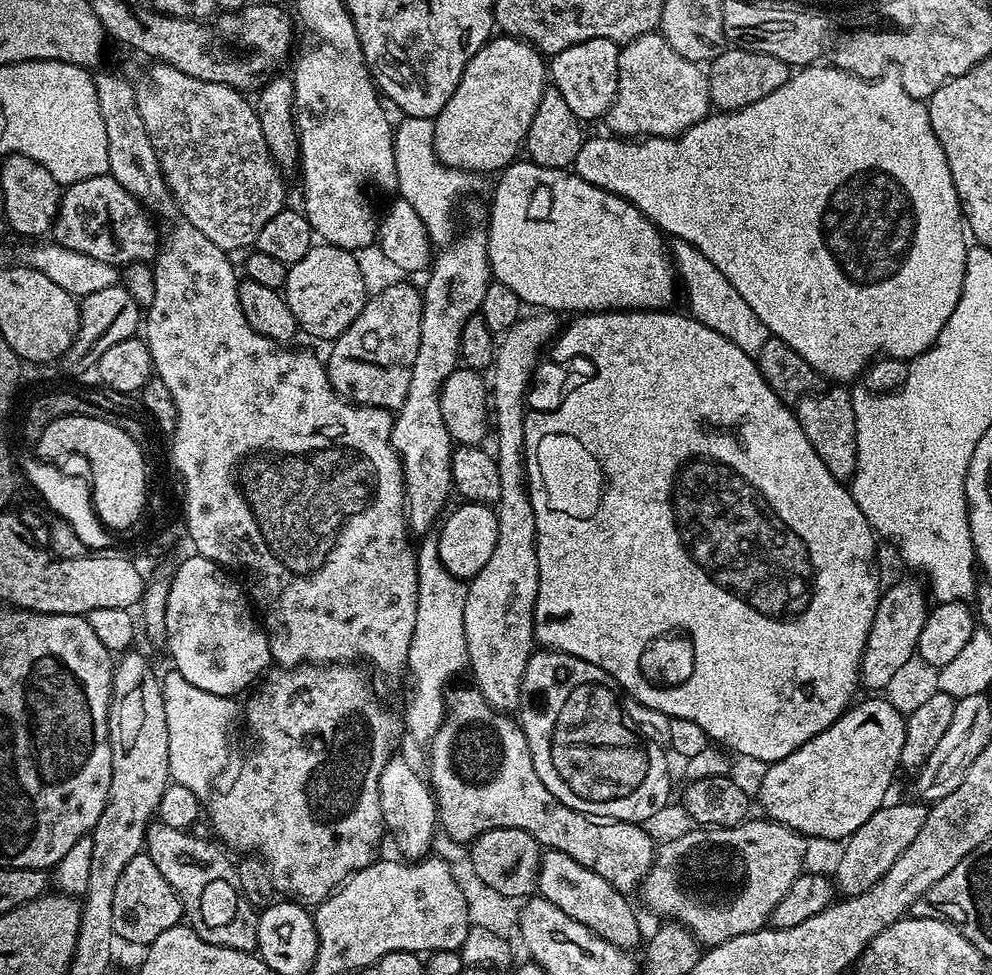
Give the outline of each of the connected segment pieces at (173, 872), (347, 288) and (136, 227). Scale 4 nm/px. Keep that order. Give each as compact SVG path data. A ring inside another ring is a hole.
M159 818L153 819L144 839L146 854L158 866L158 874L162 874L178 894L187 923L202 939L214 946L255 953L260 921L258 909L248 901L242 882L238 882L233 857L219 843L192 835L196 834L174 830L174 826L166 826Z
M323 242L313 243L306 258L290 265L282 295L294 314L299 331L316 340L331 342L358 318L366 299L364 272L356 261L357 253Z
M107 174L86 178L82 182L74 182L67 185L60 194L60 209L56 215L56 223L52 225L51 239L55 243L66 246L66 250L76 250L78 254L86 254L90 258L96 258L98 262L115 264L140 264L143 260L155 261L158 251L158 232L156 236L157 221L153 219L147 208L139 204L113 176Z

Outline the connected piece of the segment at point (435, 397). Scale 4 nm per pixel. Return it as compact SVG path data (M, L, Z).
M487 227L468 228L463 232L464 229L443 249L442 256L435 257L430 268L432 277L422 284L424 305L418 358L414 358L414 374L410 378L406 402L402 402L392 421L392 445L400 456L400 465L404 467L408 531L416 538L425 537L437 527L442 513L449 507L448 495L451 497L454 492L454 443L442 418L439 400L446 378L450 378L450 374L461 363L462 326L466 326L466 322L470 322L470 318L485 307L488 285L494 280L488 257Z

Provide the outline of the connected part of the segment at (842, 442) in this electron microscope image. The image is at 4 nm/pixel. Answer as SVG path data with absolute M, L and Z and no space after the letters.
M844 386L825 387L821 391L813 392L810 396L803 396L794 405L794 411L806 438L810 438L810 446L814 446L826 470L830 470L830 474L834 474L834 478L838 481L851 481L858 462L858 442L851 391Z

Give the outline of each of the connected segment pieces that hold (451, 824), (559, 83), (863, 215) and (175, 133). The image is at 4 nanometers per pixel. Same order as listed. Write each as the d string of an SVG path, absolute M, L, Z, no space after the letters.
M474 686L460 688L447 697L447 712L444 721L436 734L431 738L428 752L428 772L426 779L436 798L438 824L443 835L462 845L476 840L486 830L499 828L521 828L526 830L545 849L561 852L574 862L582 862L586 870L594 870L594 874L606 878L610 886L619 892L632 894L643 884L646 874L652 868L652 859L656 856L657 845L652 844L652 836L647 827L631 824L625 820L601 820L587 816L584 812L570 810L546 786L542 786L542 778L538 778L538 770L534 770L534 762L530 758L530 746L526 742L526 734L519 723L511 715L495 712L482 698L482 694Z
M590 38L586 42L578 42L566 50L562 50L557 56L550 60L550 80L562 98L566 98L566 106L574 110L576 119L581 122L587 120L596 120L607 117L610 106L618 94L618 58L620 57L620 48L613 40L606 38Z
M835 66L820 67L801 67L793 71L774 94L766 94L762 102L754 102L737 112L717 111L690 126L690 130L680 136L621 138L615 134L589 135L582 150L578 150L574 171L586 178L586 182L629 200L665 237L684 240L706 254L706 258L726 274L730 286L742 294L750 310L758 314L771 335L786 342L790 350L798 350L798 354L802 354L802 358L806 358L825 381L848 382L844 380L852 380L855 376L857 379L873 360L881 356L911 362L933 344L942 326L950 322L954 306L958 306L970 240L946 154L930 126L927 103L906 94L899 75L885 74L875 80L864 80Z
M152 62L147 66L149 68L141 74L140 81L137 79L134 84L138 114L142 114L142 123L146 125L146 134L150 134L150 146L154 146L154 154L158 154L160 169L166 178L168 189L172 191L172 196L176 199L179 215L183 219L189 220L194 226L198 226L198 230L202 230L202 234L206 234L206 238L210 238L210 242L214 242L214 246L218 246L226 253L236 254L239 248L244 248L243 250L251 249L258 238L258 230L262 230L262 226L266 226L266 222L270 222L270 218L274 218L274 214L284 211L286 207L286 201L284 201L285 177L270 154L266 137L262 134L262 125L258 123L255 107L250 103L249 97L248 100L244 97L247 95L243 91L225 84L202 82L202 78L190 78L190 74L184 74L182 70L178 70L169 64Z

